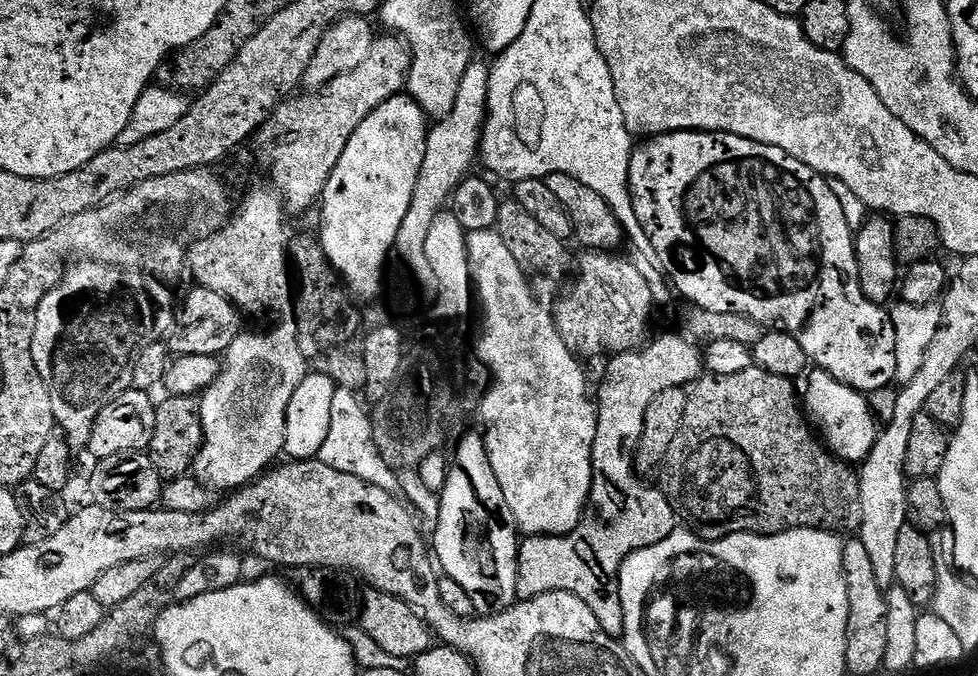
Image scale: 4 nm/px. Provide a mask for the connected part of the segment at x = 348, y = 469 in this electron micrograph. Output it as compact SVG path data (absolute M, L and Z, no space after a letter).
M338 398L333 402L330 430L326 442L322 444L318 459L334 470L342 470L342 474L354 474L354 478L362 478L362 482L370 482L393 494L399 493L397 473L388 468L386 462L382 462L382 458L378 454L378 446L374 446L372 417L369 409L360 400L359 402L344 400L344 398Z

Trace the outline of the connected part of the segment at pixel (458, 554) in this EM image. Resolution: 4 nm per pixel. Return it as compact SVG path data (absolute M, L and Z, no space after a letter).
M479 431L470 432L459 437L460 445L457 446L456 458L454 454L448 469L445 488L438 494L440 509L437 528L434 531L436 537L434 556L443 575L458 582L458 585L469 594L471 601L474 602L476 616L493 616L505 612L507 608L517 603L516 583L522 540L518 535L514 514L510 514L510 506L506 506L502 486L498 486L498 478L494 478L494 466L490 466L483 435Z

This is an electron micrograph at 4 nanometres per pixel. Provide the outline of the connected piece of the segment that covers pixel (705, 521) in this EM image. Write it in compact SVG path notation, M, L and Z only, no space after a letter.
M753 366L750 370L742 370L742 374L722 374L721 376L705 374L687 389L686 414L662 467L662 475L664 474L662 491L672 503L672 509L676 511L677 517L700 539L720 540L726 538L727 535L739 532L772 536L790 531L792 528L817 528L819 531L837 534L859 533L862 522L862 490L857 469L839 460L828 451L823 443L818 442L817 433L813 431L806 419L797 385L795 388L792 384L795 383L787 376L770 374L766 370Z

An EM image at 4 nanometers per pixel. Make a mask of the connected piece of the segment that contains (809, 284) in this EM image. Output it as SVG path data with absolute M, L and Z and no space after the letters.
M666 132L663 136L645 139L641 144L644 145L641 148L639 145L633 151L628 175L634 214L638 214L638 222L642 230L646 230L646 238L650 238L651 245L654 246L655 259L670 281L671 287L679 295L681 292L688 299L689 305L714 313L742 313L754 317L765 326L779 326L795 337L802 350L806 351L809 361L819 371L829 372L834 378L838 378L838 382L859 392L873 394L872 392L880 392L883 388L897 383L898 354L894 322L889 309L870 303L862 290L858 278L854 228L848 225L844 204L836 197L837 189L825 177L810 170L810 166L798 162L798 158L790 158L790 154L774 146L766 146L762 142L754 142L725 132Z

